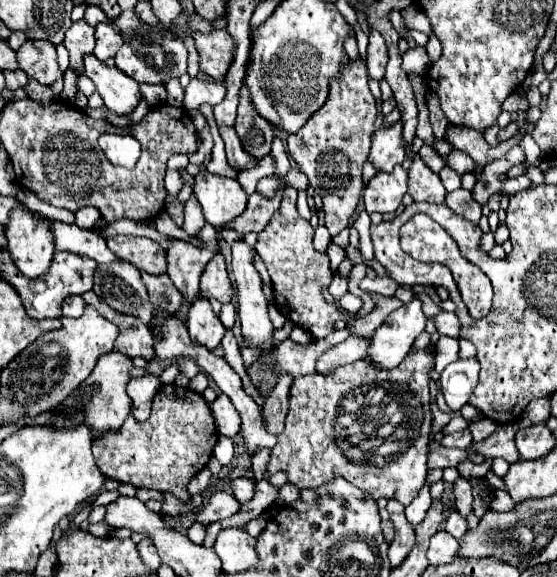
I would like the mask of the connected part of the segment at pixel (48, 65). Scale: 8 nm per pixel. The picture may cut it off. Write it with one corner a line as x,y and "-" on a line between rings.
26,41
18,53
18,67
30,77
36,79
40,85
52,85
54,81
62,79
62,71
56,63
56,49
52,43
32,43

